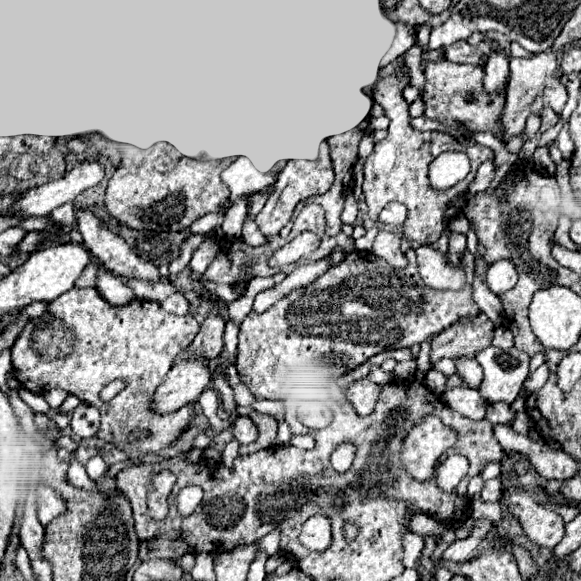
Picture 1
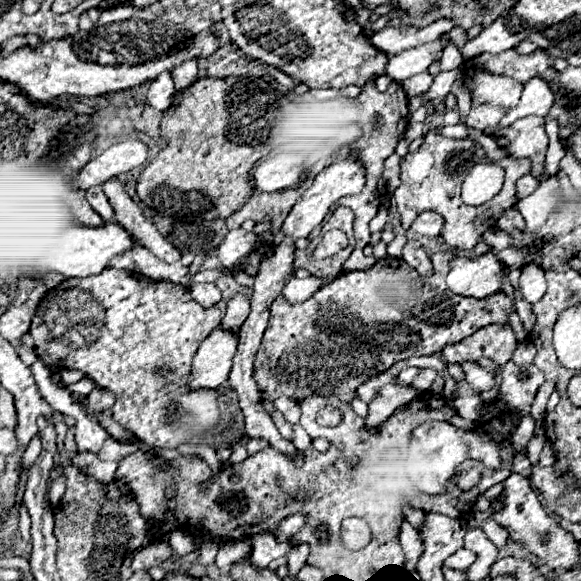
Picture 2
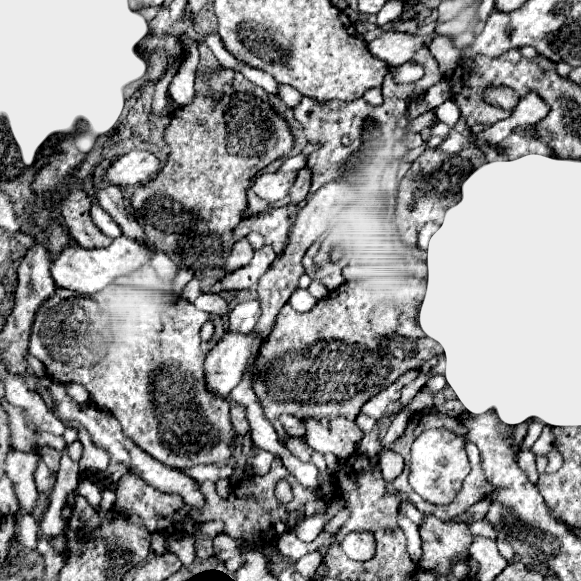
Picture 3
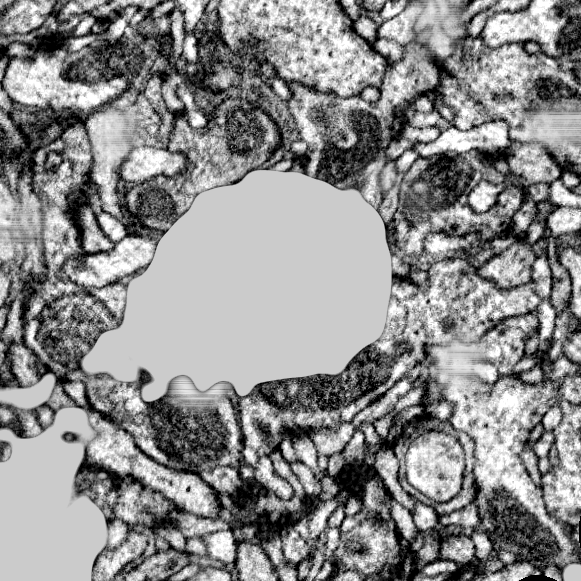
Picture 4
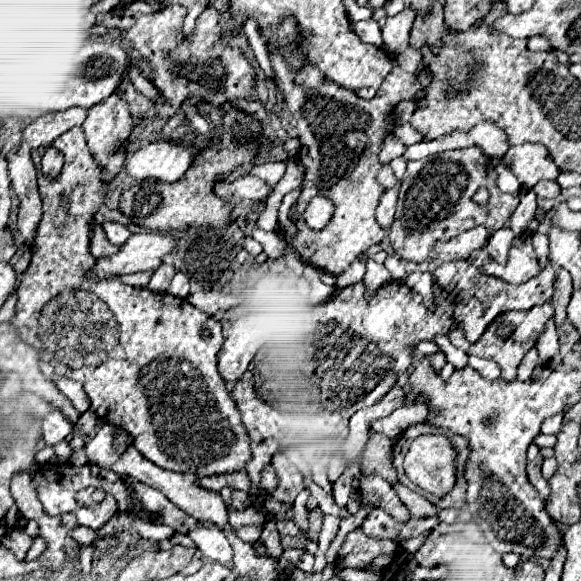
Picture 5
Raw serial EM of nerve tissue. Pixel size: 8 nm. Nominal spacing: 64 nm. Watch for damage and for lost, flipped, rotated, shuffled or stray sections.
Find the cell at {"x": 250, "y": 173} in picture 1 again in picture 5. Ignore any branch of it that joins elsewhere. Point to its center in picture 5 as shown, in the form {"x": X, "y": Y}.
{"x": 242, "y": 188}

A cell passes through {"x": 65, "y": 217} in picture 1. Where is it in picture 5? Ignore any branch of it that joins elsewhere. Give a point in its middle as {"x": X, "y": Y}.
{"x": 118, "y": 235}

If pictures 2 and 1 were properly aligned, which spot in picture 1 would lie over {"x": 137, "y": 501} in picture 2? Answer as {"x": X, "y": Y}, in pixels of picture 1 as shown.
{"x": 128, "y": 516}

